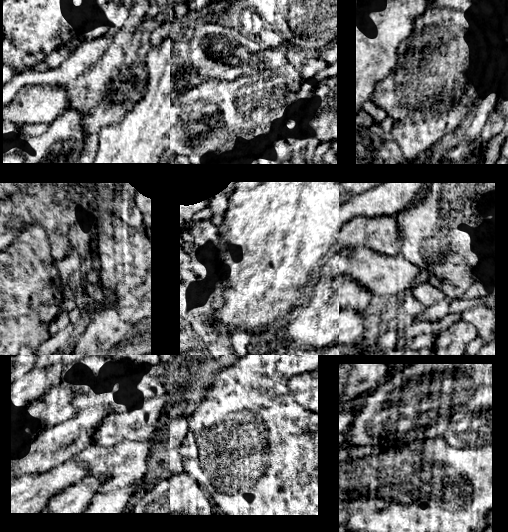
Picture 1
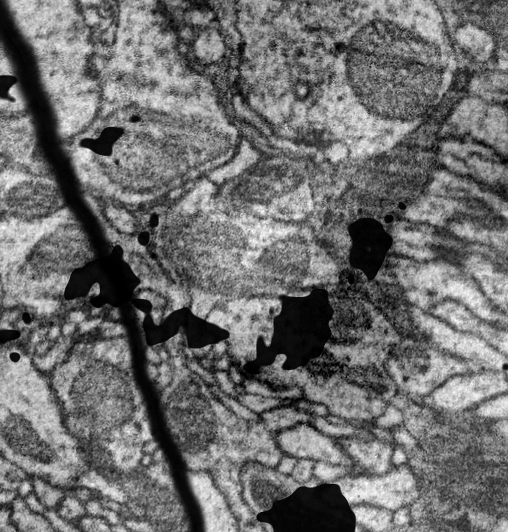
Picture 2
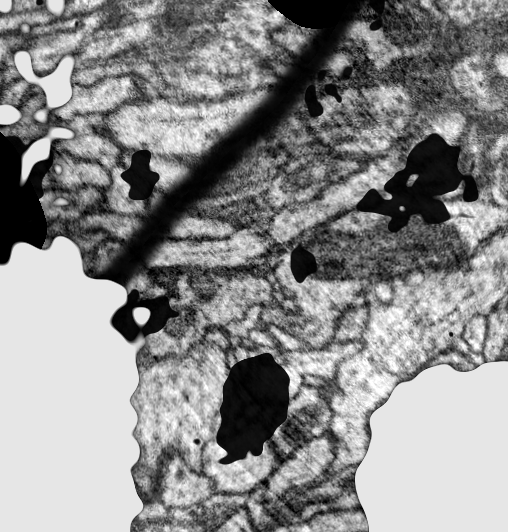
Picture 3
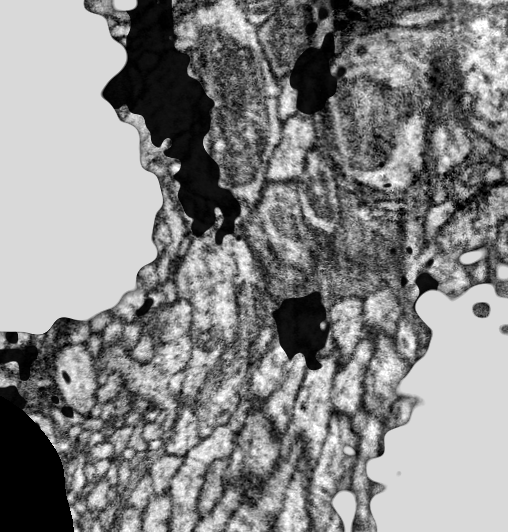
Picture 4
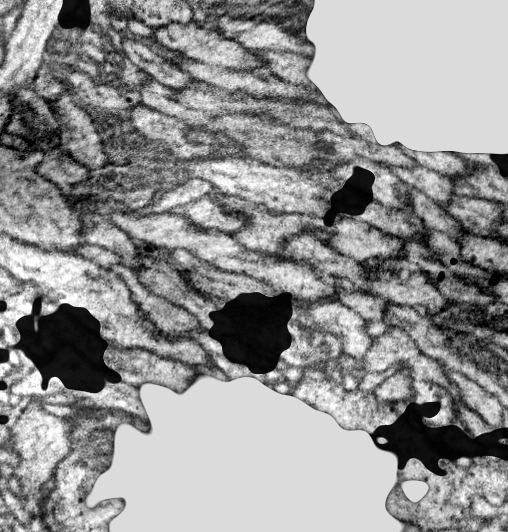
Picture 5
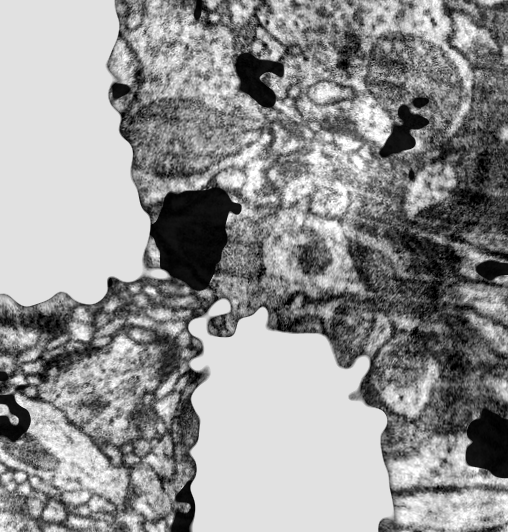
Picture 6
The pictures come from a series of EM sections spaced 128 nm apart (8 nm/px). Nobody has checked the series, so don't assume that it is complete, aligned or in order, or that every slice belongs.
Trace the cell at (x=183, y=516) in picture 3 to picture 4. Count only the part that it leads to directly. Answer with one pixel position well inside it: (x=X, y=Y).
(x=59, y=419)

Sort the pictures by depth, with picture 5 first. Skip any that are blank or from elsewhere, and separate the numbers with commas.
5, 3, 4, 1, 2, 6

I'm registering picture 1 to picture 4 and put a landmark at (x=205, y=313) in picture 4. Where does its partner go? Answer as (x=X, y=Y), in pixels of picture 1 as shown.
(x=15, y=26)

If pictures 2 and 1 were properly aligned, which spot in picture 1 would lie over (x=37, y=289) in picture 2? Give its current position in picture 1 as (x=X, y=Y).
(x=469, y=521)

